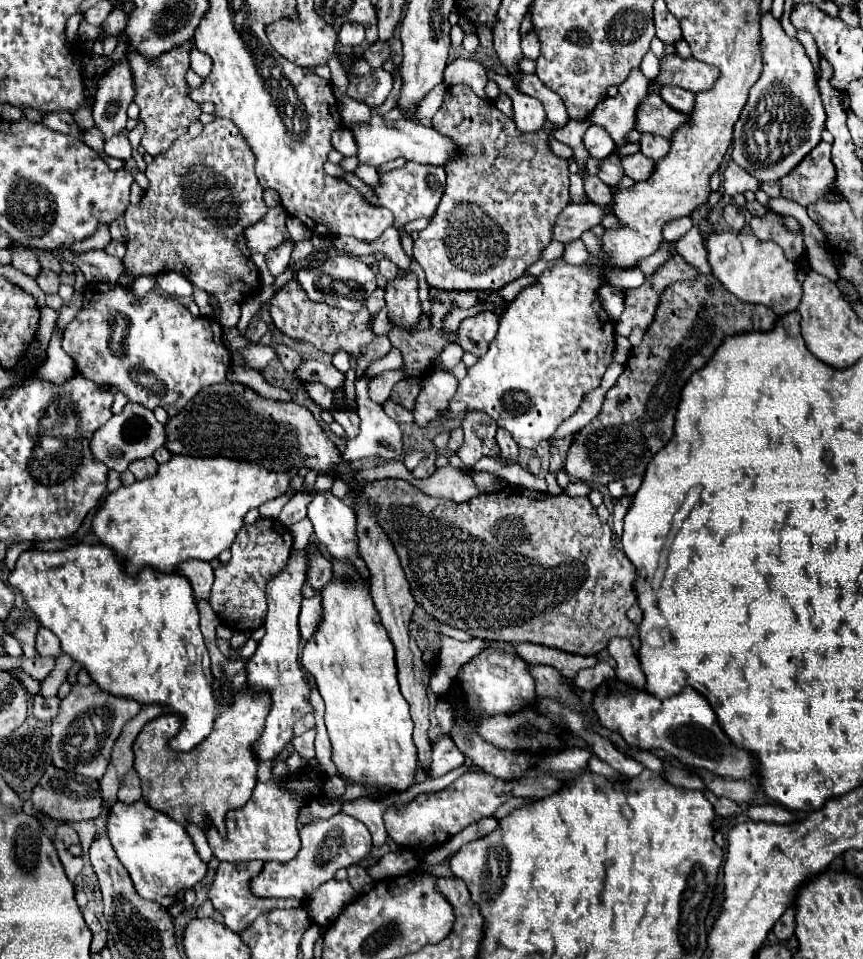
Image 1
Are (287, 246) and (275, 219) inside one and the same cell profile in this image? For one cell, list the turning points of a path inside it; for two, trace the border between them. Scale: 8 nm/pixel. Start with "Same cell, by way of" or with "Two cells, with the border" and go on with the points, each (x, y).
Two cells, with the border (275, 277), (267, 266), (265, 254), (270, 249), (277, 248), (279, 244), (282, 244), (282, 241), (289, 238)

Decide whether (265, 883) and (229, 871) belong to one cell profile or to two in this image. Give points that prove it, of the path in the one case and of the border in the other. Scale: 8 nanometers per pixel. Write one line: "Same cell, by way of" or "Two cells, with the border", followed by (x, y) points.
Two cells, with the border (264, 862), (263, 869), (249, 882), (249, 890), (252, 892), (252, 895), (256, 897), (256, 899), (297, 899), (303, 902)

